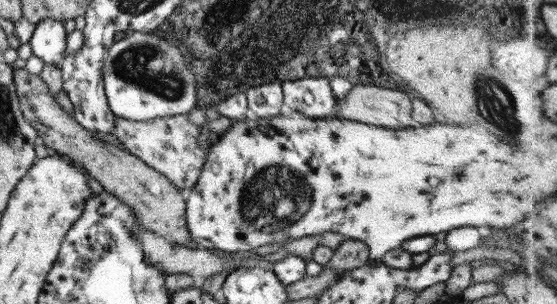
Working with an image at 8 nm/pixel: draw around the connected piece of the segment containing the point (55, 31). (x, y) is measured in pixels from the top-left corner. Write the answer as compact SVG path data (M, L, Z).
M52 18L39 21L29 39L32 53L45 63L59 65L65 57L67 35L63 22Z

